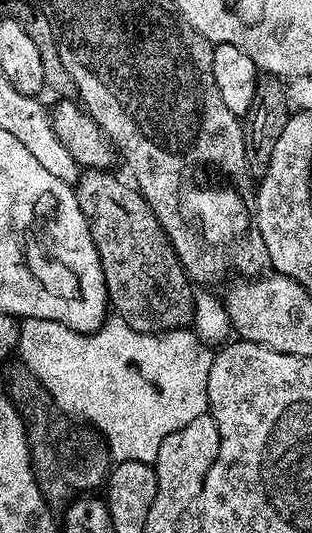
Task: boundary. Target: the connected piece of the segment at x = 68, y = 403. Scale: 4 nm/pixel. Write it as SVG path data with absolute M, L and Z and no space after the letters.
M118 315L108 316L98 331L95 333L78 333L69 327L65 327L56 321L42 321L28 317L19 321L19 347L18 356L30 369L32 375L46 387L49 395L57 402L59 408L72 419L78 419L86 423L90 428L103 434L103 439L111 451L112 462L136 461L154 466L157 459L157 451L161 451L161 443L165 443L167 435L173 435L173 431L181 431L185 423L197 419L197 415L208 412L207 392L209 391L209 367L213 367L215 353L212 346L200 340L198 335L190 328L171 329L168 333L142 333L136 329L130 329Z

